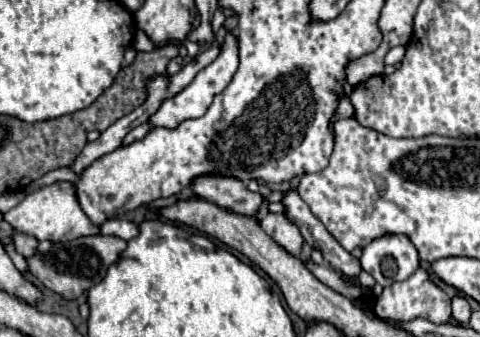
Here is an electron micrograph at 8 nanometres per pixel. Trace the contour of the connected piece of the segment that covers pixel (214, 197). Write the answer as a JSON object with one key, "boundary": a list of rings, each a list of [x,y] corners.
{"boundary":[[[200,175],[192,181],[190,191],[206,201],[212,201],[224,209],[242,215],[254,215],[262,205],[262,195],[250,191],[240,179],[236,177],[222,177],[222,175]]]}

